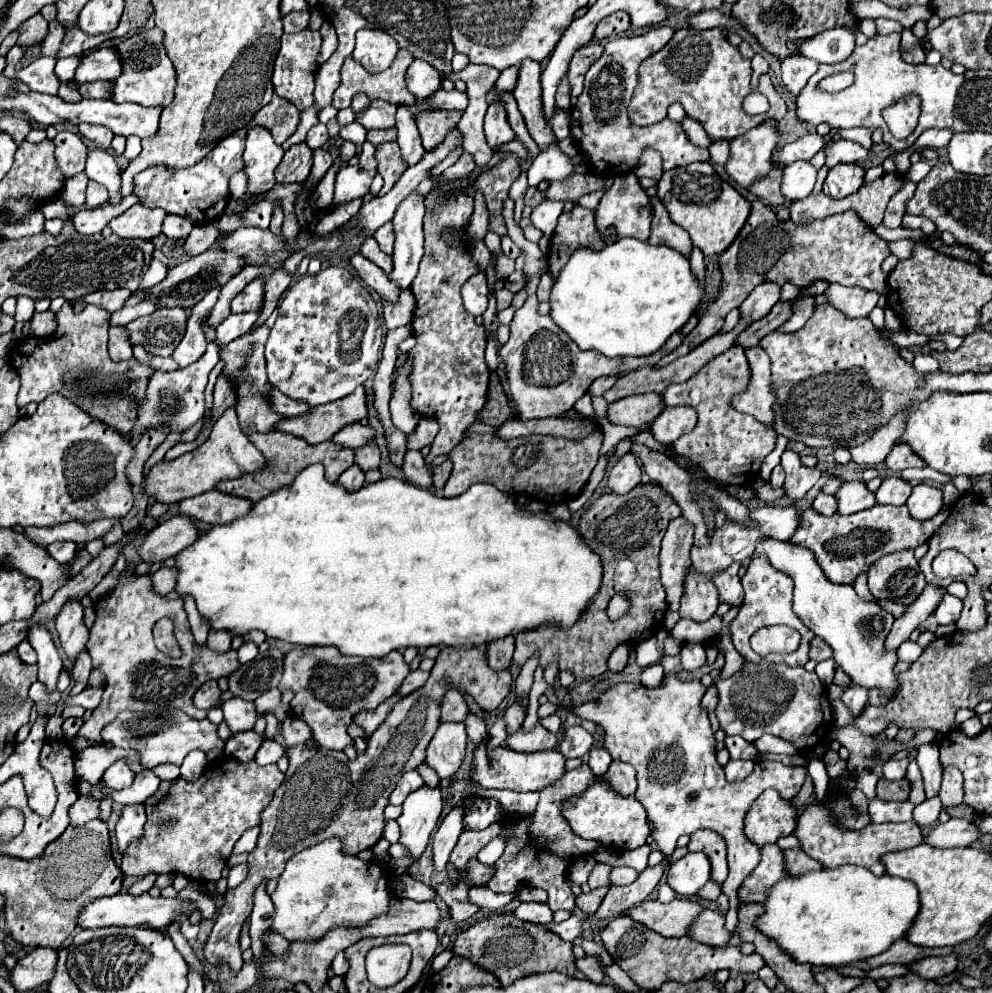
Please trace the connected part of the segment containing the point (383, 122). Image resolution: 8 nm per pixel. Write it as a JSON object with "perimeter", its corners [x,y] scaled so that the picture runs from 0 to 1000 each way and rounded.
{"perimeter":[[[375,102],[369,110],[359,114],[359,124],[363,124],[367,130],[391,130],[397,128],[397,114],[399,106],[391,102]]]}

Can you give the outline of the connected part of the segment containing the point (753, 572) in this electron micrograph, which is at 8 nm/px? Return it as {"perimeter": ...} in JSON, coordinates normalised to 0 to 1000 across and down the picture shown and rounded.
{"perimeter":[[[760,561],[754,569],[752,579],[748,581],[748,591],[750,591],[750,607],[742,619],[742,623],[736,627],[736,639],[738,639],[738,648],[742,652],[742,656],[758,668],[766,668],[768,664],[756,654],[754,644],[756,639],[770,631],[772,625],[780,625],[780,627],[788,627],[788,629],[796,629],[802,631],[802,635],[808,639],[806,652],[798,658],[798,660],[786,660],[786,662],[770,662],[774,668],[792,668],[794,672],[810,672],[815,668],[815,654],[817,654],[817,646],[821,644],[821,637],[806,625],[806,621],[798,615],[798,585],[796,581],[792,581],[790,577],[778,573],[778,569],[774,569],[774,565],[770,561]]]}

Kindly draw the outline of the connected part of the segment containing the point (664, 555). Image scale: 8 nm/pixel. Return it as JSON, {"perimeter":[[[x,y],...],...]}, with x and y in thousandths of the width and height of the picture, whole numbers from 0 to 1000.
{"perimeter":[[[685,519],[675,525],[675,531],[667,543],[665,557],[665,579],[667,589],[671,593],[671,605],[675,615],[683,615],[688,601],[688,587],[692,581],[692,573],[696,569],[696,551],[700,545],[698,527]]]}

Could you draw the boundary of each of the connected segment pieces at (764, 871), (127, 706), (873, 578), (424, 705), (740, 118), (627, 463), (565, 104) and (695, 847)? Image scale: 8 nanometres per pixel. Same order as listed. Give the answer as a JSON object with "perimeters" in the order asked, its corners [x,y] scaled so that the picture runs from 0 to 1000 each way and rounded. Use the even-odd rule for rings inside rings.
{"perimeters":[[[[772,851],[768,853],[768,867],[764,871],[764,875],[760,875],[760,879],[756,879],[756,883],[752,883],[752,887],[746,893],[746,907],[752,909],[770,909],[774,895],[792,885],[794,877],[792,877],[792,867],[790,867],[790,859],[784,851]]],[[[129,567],[125,575],[119,579],[117,591],[97,607],[97,625],[91,633],[91,646],[87,654],[93,662],[95,674],[105,678],[107,690],[105,690],[103,706],[95,714],[93,722],[81,732],[77,742],[67,744],[75,756],[77,756],[75,750],[77,744],[87,744],[95,752],[103,750],[103,734],[109,728],[113,728],[123,716],[139,718],[139,716],[153,716],[153,714],[181,714],[190,722],[206,724],[210,716],[202,716],[194,708],[200,690],[204,690],[204,686],[230,682],[242,670],[236,654],[218,658],[212,656],[210,650],[198,650],[183,603],[179,601],[177,605],[169,605],[167,601],[163,601],[153,593],[151,579],[137,579],[135,573],[137,567]],[[163,621],[175,623],[179,635],[179,648],[185,656],[181,664],[173,664],[165,660],[155,650],[153,631]]],[[[921,555],[889,561],[877,571],[875,591],[883,603],[895,603],[907,609],[919,609],[933,591],[931,577],[921,563]]],[[[490,652],[448,654],[435,672],[433,684],[413,700],[405,702],[383,734],[373,740],[371,756],[361,760],[359,766],[349,768],[353,782],[345,782],[343,756],[313,756],[304,748],[290,754],[288,760],[292,764],[292,772],[288,776],[288,784],[278,795],[276,805],[264,819],[260,851],[250,861],[250,883],[236,897],[228,899],[218,932],[206,952],[206,964],[212,972],[222,974],[226,970],[234,980],[244,976],[246,970],[240,946],[246,927],[252,923],[256,897],[260,891],[282,883],[288,867],[296,863],[296,859],[331,843],[345,843],[349,859],[363,859],[365,855],[379,851],[387,835],[387,813],[391,811],[391,801],[409,776],[419,774],[429,764],[429,752],[444,730],[446,702],[454,694],[470,694],[470,698],[474,698],[490,718],[498,716],[508,706],[516,694],[516,680],[514,676],[496,676],[488,660]]],[[[700,27],[681,29],[679,37],[663,53],[653,57],[645,65],[643,90],[639,92],[635,104],[635,122],[639,122],[641,126],[663,124],[671,118],[671,110],[677,104],[685,104],[694,118],[710,126],[718,142],[726,140],[736,142],[764,128],[774,118],[780,118],[784,122],[790,120],[792,104],[780,90],[774,74],[766,76],[766,86],[762,88],[762,92],[774,100],[776,110],[766,116],[754,116],[750,112],[748,102],[758,94],[756,78],[758,78],[756,59],[748,57],[746,51],[732,41],[728,29],[724,27],[712,31],[704,31]]],[[[631,456],[613,476],[613,490],[619,494],[619,496],[633,496],[635,492],[639,492],[643,486],[645,486],[645,478],[647,478],[647,472],[641,464],[639,458]]],[[[571,78],[567,80],[567,86],[563,90],[563,98],[560,98],[560,108],[567,110],[569,114],[575,112],[575,98],[573,98],[573,86],[571,86]]],[[[716,835],[700,837],[696,841],[694,857],[710,857],[712,861],[716,861],[716,867],[718,867],[718,885],[724,887],[724,889],[730,889],[730,885],[734,883],[732,847],[724,839],[720,839]]]]}

